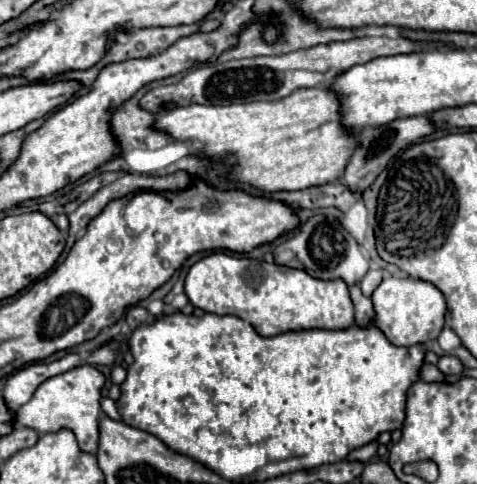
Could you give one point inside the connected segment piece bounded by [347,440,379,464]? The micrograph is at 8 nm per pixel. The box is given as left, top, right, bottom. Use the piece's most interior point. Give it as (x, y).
(364, 454)

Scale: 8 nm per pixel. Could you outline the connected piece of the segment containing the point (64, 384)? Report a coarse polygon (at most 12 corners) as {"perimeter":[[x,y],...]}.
{"perimeter":[[79,366],[45,380],[15,420],[71,430],[97,454],[105,376]]}

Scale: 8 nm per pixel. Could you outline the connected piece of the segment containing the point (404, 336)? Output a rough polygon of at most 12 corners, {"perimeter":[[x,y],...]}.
{"perimeter":[[385,278],[375,326],[395,346],[435,340],[445,298],[425,280]]}

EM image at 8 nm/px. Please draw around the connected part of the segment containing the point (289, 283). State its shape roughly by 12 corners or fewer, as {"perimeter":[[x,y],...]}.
{"perimeter":[[213,252],[191,266],[195,308],[259,336],[355,322],[343,280]]}

